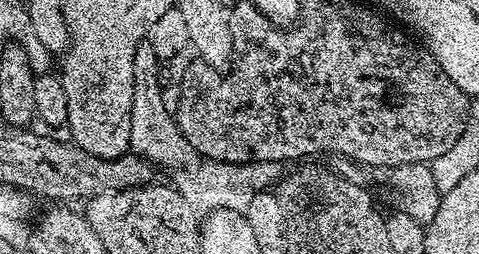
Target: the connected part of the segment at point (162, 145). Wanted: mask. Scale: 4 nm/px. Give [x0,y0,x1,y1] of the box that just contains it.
[130,42,264,213]

